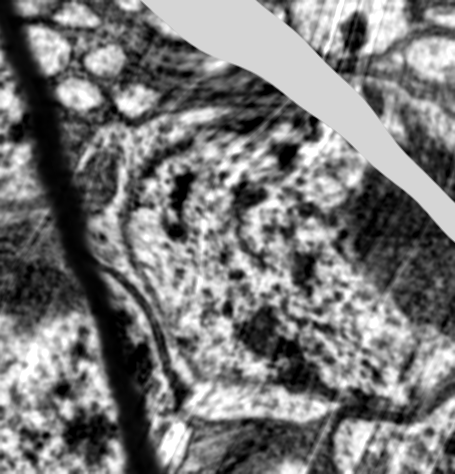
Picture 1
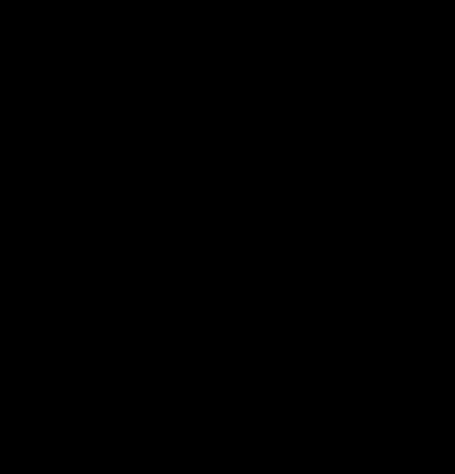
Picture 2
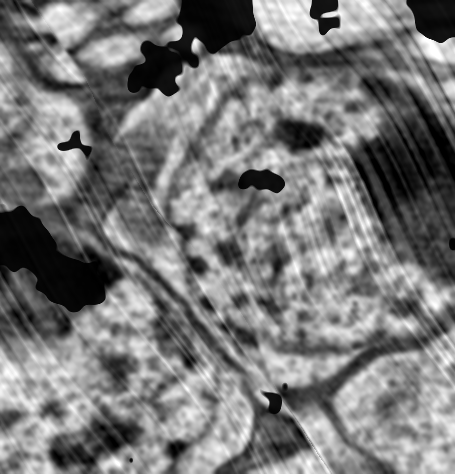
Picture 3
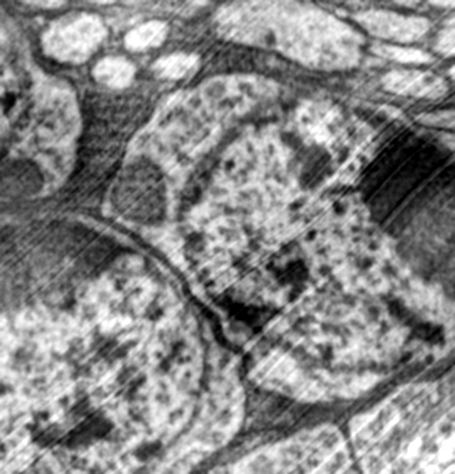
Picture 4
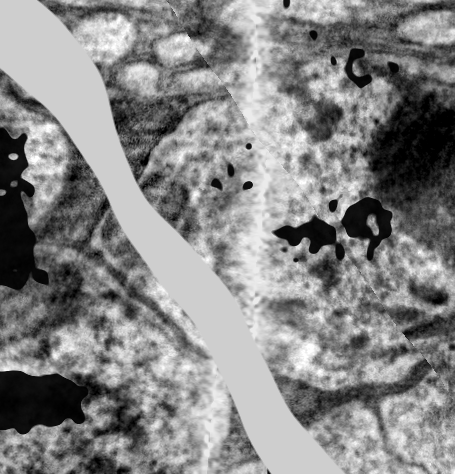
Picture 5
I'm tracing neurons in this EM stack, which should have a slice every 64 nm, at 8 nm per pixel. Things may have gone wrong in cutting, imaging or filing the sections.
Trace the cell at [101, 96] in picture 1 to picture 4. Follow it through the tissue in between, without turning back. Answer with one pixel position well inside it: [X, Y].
[119, 71]

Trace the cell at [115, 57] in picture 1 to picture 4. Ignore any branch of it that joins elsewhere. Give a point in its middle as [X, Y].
[150, 34]

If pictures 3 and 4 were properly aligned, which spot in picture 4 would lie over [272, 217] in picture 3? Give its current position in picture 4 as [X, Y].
[283, 244]

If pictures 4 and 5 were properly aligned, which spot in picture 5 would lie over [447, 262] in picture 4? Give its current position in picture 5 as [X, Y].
[448, 232]

